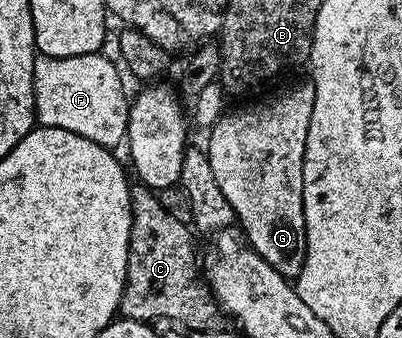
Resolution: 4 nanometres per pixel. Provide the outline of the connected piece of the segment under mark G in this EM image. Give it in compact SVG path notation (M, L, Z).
M304 81L268 103L228 110L211 126L205 142L213 177L233 205L246 242L288 281L300 278L307 256L303 170L314 100L315 84Z

